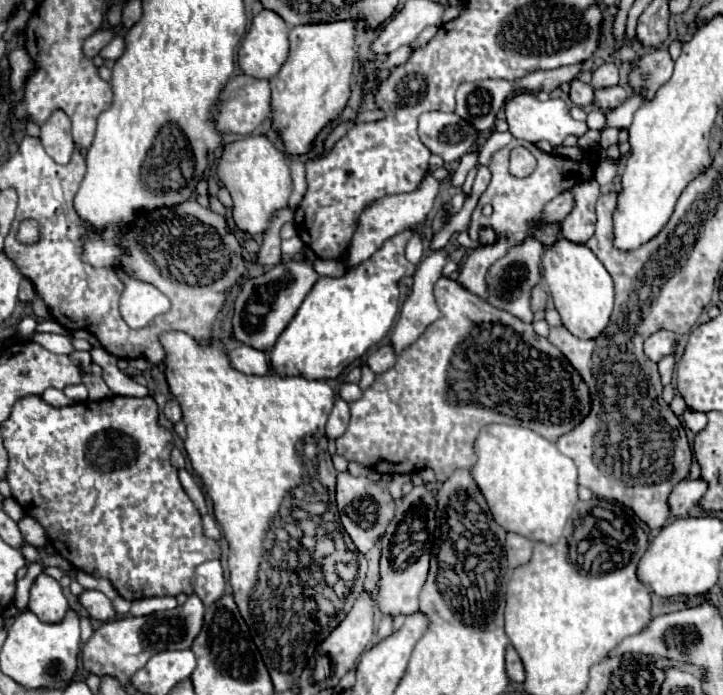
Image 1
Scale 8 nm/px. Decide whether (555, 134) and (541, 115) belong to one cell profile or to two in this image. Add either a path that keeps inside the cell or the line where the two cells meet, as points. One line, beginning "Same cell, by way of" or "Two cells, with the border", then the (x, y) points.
Same cell, by way of (552, 121)

